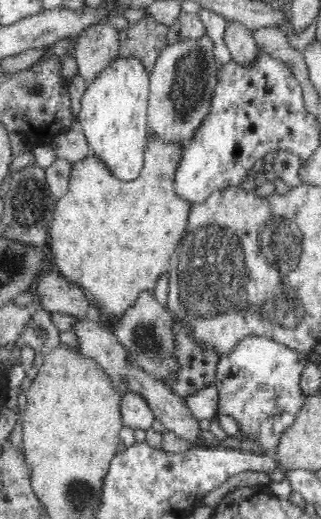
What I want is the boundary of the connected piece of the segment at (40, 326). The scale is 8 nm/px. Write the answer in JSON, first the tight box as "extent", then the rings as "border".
{"extent":[16,308,61,356],"border":[[[41,308],[35,311],[26,322],[23,330],[16,339],[16,346],[33,348],[43,356],[51,349],[61,344],[60,330],[53,324],[51,313]]]}

